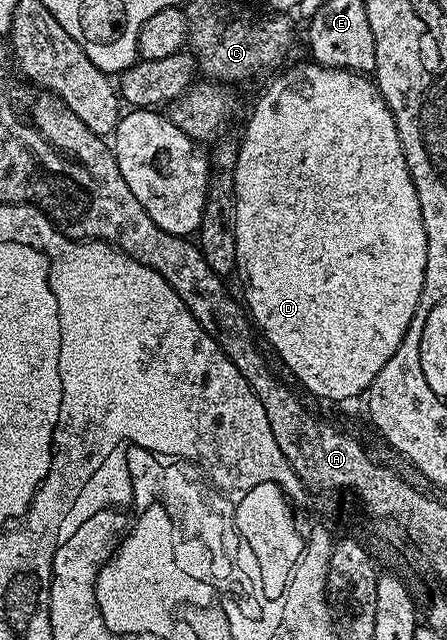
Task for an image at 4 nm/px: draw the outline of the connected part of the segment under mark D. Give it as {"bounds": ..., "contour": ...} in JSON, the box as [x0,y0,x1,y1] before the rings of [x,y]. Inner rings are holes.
{"bounds":[235,60,427,402],"contour":[[[306,60],[300,66],[291,66],[267,86],[267,91],[255,102],[243,142],[238,143],[239,155],[235,169],[235,203],[237,204],[237,278],[243,281],[242,301],[258,333],[275,349],[275,354],[287,365],[287,370],[319,398],[343,402],[346,398],[362,395],[373,384],[377,372],[389,364],[393,352],[407,335],[421,292],[425,284],[427,263],[427,233],[421,220],[421,200],[407,167],[407,157],[401,148],[401,136],[395,127],[393,112],[381,96],[379,87],[368,75],[354,74]]]}

